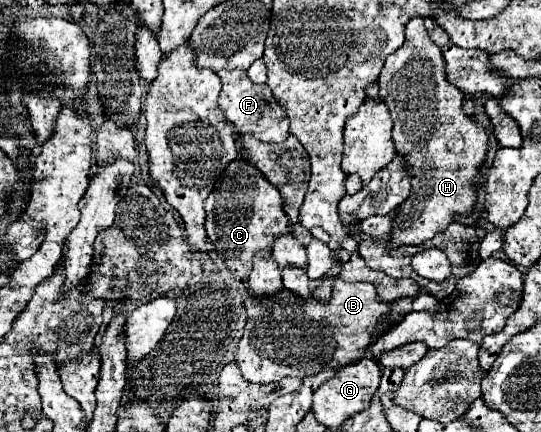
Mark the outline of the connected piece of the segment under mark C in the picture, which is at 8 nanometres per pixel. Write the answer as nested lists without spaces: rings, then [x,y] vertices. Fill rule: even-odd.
[[[235,159],[219,177],[213,193],[205,201],[207,211],[207,237],[215,245],[217,255],[223,259],[225,267],[239,279],[247,281],[253,269],[251,257],[269,257],[275,245],[275,237],[289,233],[289,219],[283,211],[283,199],[279,191],[261,177],[261,173],[247,161]]]

